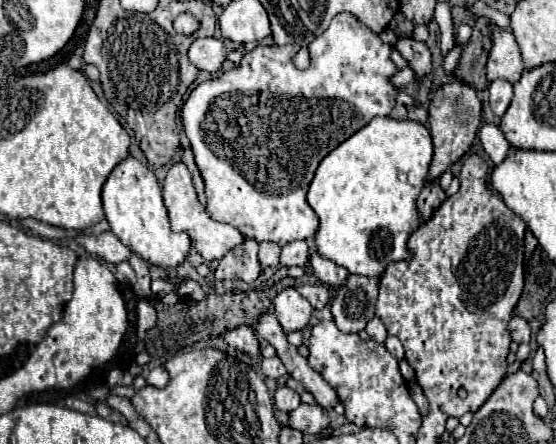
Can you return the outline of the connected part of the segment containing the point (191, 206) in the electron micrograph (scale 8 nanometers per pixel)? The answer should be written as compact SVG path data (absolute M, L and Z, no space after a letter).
M176 162L176 164L170 166L170 170L168 170L168 174L166 174L164 182L162 182L162 198L164 198L164 206L168 210L168 216L170 216L172 230L174 232L186 230L190 234L190 238L192 238L192 246L202 254L202 258L206 262L220 260L228 250L242 244L244 236L236 228L232 228L228 224L220 224L220 222L216 222L216 220L212 220L208 216L208 212L204 210L204 206L196 198L192 176L190 176L188 168L182 162Z

